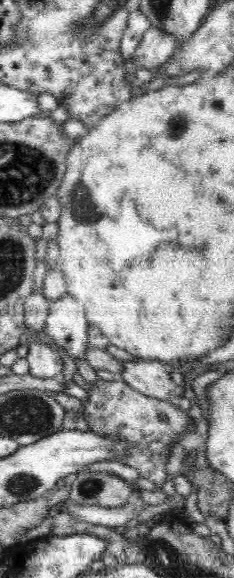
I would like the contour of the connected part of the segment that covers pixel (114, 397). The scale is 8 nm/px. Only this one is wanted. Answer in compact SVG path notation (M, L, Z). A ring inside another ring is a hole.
M116 378L113 381L97 380L88 387L88 398L82 401L81 416L88 424L88 430L96 435L123 436L131 442L131 454L127 458L119 459L120 463L130 465L138 471L141 477L156 484L158 490L163 491L168 474L164 471L167 462L168 447L172 445L178 433L184 433L190 423L190 415L178 409L176 402L146 397L143 393L132 389L124 380ZM160 415L166 417L166 423L160 421Z

